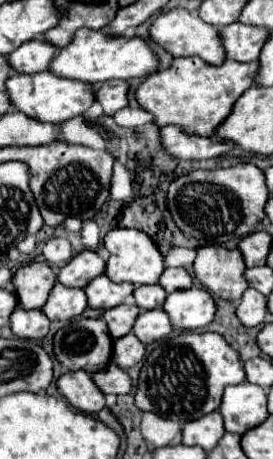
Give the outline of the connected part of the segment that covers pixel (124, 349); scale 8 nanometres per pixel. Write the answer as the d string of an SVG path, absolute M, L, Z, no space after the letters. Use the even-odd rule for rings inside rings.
M128 333L112 343L112 361L124 371L136 365L142 359L142 355L144 345L138 341L138 337L134 337L134 333Z

